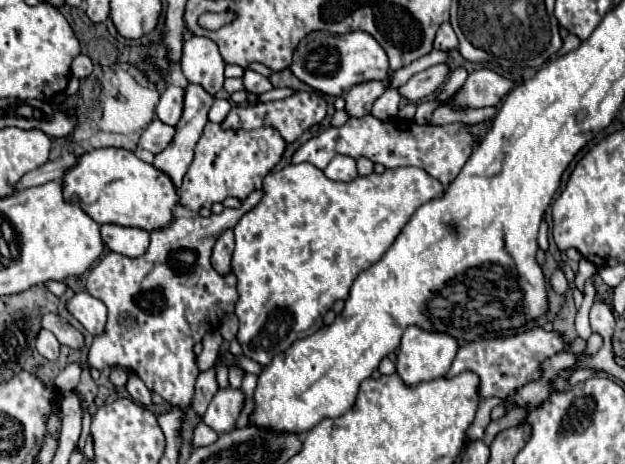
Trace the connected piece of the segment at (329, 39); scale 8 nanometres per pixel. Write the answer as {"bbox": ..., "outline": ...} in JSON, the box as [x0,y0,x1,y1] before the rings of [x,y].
{"bbox":[290,31,390,97],"outline":[[[314,31],[306,35],[294,49],[294,61],[290,65],[290,71],[312,89],[324,95],[342,97],[358,83],[386,79],[390,73],[390,67],[388,67],[386,51],[366,31],[352,31],[344,35],[334,35],[328,31]]]}

